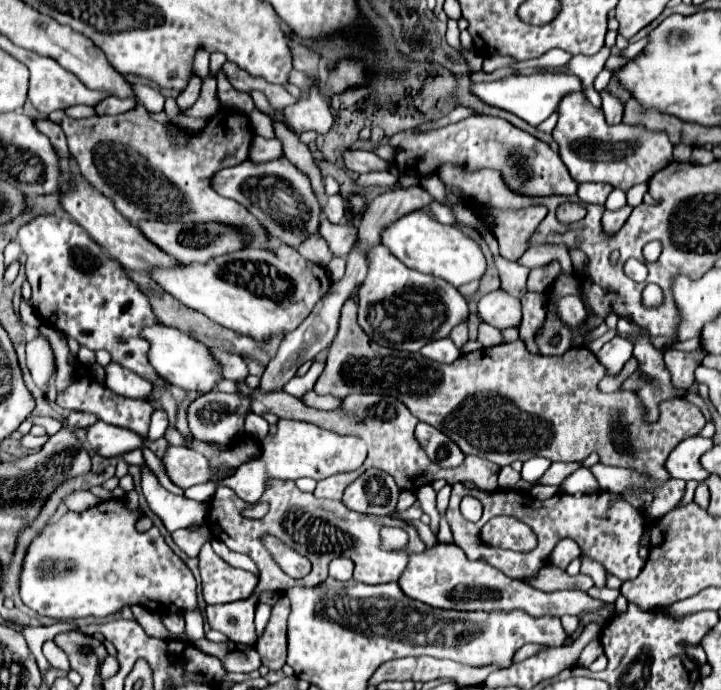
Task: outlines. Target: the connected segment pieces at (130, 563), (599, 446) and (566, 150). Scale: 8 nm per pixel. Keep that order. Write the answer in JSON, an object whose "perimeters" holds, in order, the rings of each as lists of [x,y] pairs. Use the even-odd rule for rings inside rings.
{"perimeters":[[[[107,500],[81,514],[67,512],[61,520],[51,522],[29,546],[21,574],[23,604],[41,616],[57,620],[75,620],[83,616],[109,616],[125,604],[149,606],[157,614],[181,614],[197,608],[197,584],[185,562],[165,544],[157,528],[137,532],[137,512],[129,512],[125,500]]],[[[349,298],[341,310],[339,330],[329,350],[329,360],[315,382],[317,394],[331,394],[347,398],[355,392],[393,396],[405,402],[413,416],[427,422],[447,434],[463,454],[473,454],[491,460],[497,466],[507,466],[515,460],[529,460],[543,456],[551,462],[577,462],[597,452],[603,464],[635,468],[655,476],[663,470],[669,452],[687,436],[695,436],[703,426],[705,418],[701,410],[683,398],[667,400],[659,406],[661,416],[657,424],[643,424],[643,408],[633,392],[601,394],[597,390],[599,380],[605,376],[605,368],[587,348],[569,348],[563,356],[535,356],[529,354],[521,340],[499,344],[493,348],[481,348],[471,354],[461,354],[451,364],[439,364],[423,358],[419,352],[401,352],[383,348],[369,340],[357,324],[357,304]]],[[[583,92],[566,95],[557,108],[557,114],[559,120],[553,128],[553,138],[559,144],[563,164],[577,182],[607,182],[615,188],[629,190],[635,184],[647,182],[673,160],[673,144],[665,132],[627,126],[623,122],[611,126],[605,122],[603,110],[591,106]]]]}

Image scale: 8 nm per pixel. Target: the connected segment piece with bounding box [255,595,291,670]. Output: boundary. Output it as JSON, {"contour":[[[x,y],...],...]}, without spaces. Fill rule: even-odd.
{"contour":[[[282,595],[271,608],[271,618],[265,632],[259,636],[255,648],[261,656],[261,664],[279,670],[287,658],[287,622],[291,611],[290,601]]]}

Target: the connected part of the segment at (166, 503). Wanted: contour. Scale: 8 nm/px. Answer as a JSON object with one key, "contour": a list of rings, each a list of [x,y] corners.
{"contour":[[[141,464],[139,468],[141,468],[143,496],[145,496],[151,512],[155,512],[161,518],[163,526],[169,532],[175,532],[179,528],[189,528],[189,524],[193,526],[193,524],[207,522],[207,514],[209,514],[207,504],[167,492],[159,484],[157,476],[153,474],[153,470],[147,464]]]}

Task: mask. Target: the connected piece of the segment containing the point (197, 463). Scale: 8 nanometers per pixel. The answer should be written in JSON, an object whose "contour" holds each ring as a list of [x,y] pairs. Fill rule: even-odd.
{"contour":[[[167,446],[161,462],[171,482],[183,490],[201,482],[209,482],[211,478],[211,470],[207,466],[205,456],[183,446]]]}

